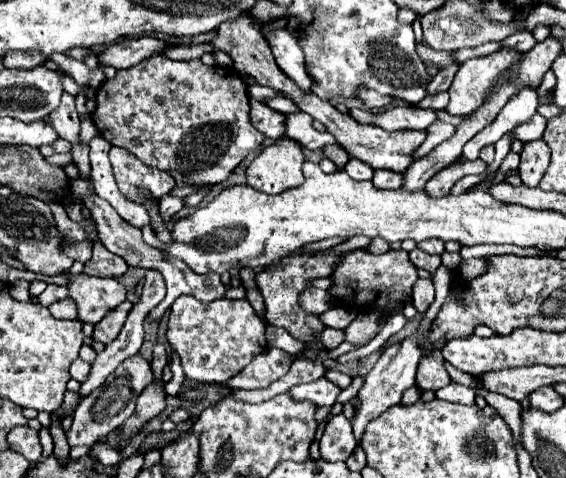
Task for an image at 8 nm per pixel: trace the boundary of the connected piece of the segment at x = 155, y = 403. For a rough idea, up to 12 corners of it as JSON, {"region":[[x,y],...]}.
{"region":[[150,384],[120,430],[122,446],[166,408],[164,386]]}

